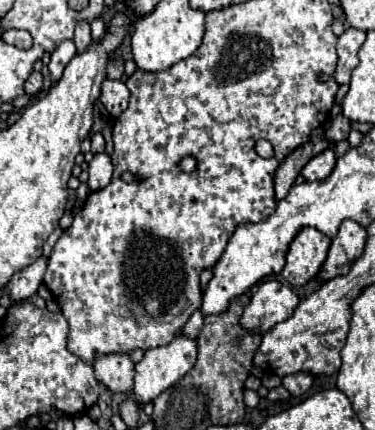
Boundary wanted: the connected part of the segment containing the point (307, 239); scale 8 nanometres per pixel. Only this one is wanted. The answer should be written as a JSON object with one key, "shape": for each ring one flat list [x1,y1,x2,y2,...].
{"shape":[[302,228,286,254,286,264,282,268,282,278,292,286,302,286,312,280,326,260,330,248,330,238,316,228]]}

